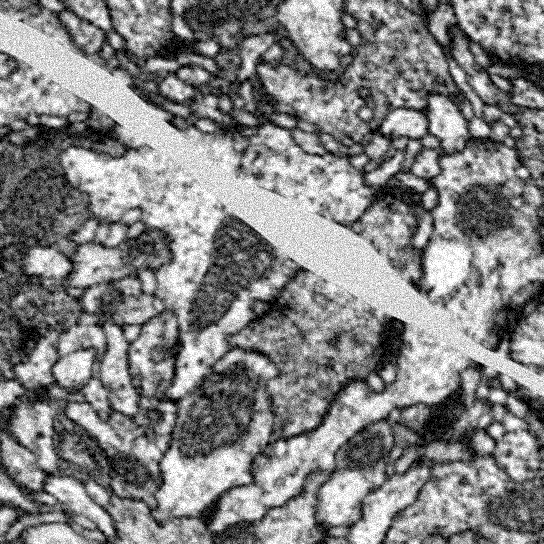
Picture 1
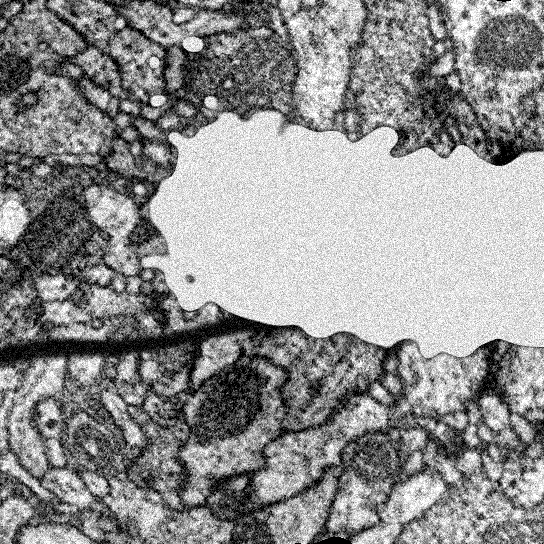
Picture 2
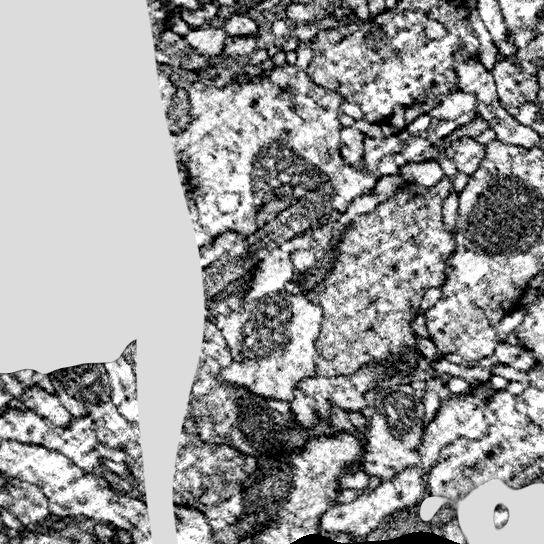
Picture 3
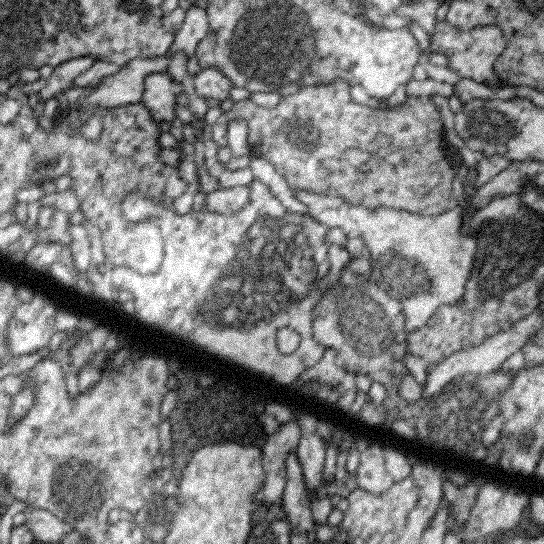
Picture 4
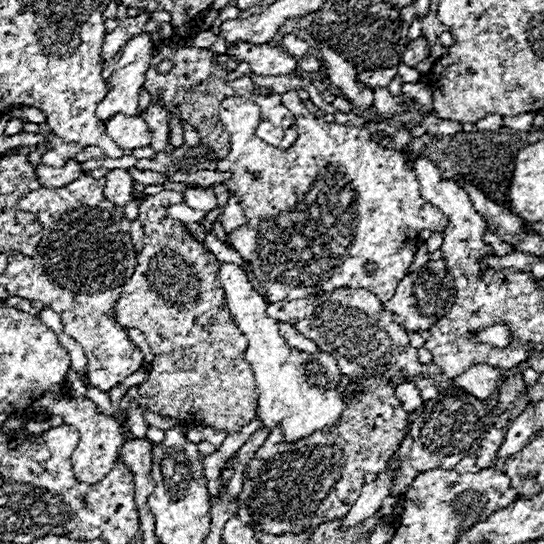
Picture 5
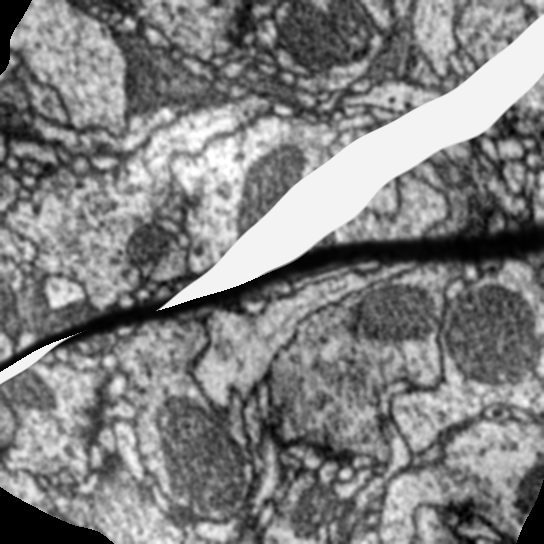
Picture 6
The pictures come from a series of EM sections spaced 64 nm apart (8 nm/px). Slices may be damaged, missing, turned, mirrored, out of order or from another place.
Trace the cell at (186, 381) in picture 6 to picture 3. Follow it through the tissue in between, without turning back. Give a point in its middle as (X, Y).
(228, 414)

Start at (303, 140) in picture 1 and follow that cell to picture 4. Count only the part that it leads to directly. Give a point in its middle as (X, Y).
(228, 200)

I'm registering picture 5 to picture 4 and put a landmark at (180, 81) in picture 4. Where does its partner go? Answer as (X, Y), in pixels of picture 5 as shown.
(119, 158)

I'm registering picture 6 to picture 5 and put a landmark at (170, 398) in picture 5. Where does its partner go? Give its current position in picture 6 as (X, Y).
(348, 428)

